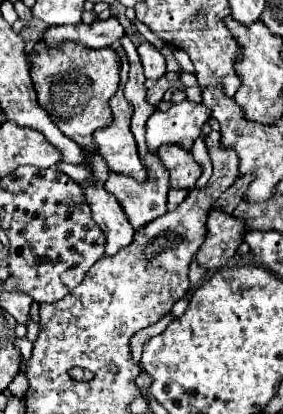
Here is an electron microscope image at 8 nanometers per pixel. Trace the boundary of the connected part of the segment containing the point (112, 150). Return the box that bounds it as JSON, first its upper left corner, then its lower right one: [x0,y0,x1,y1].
[94,90,146,182]

